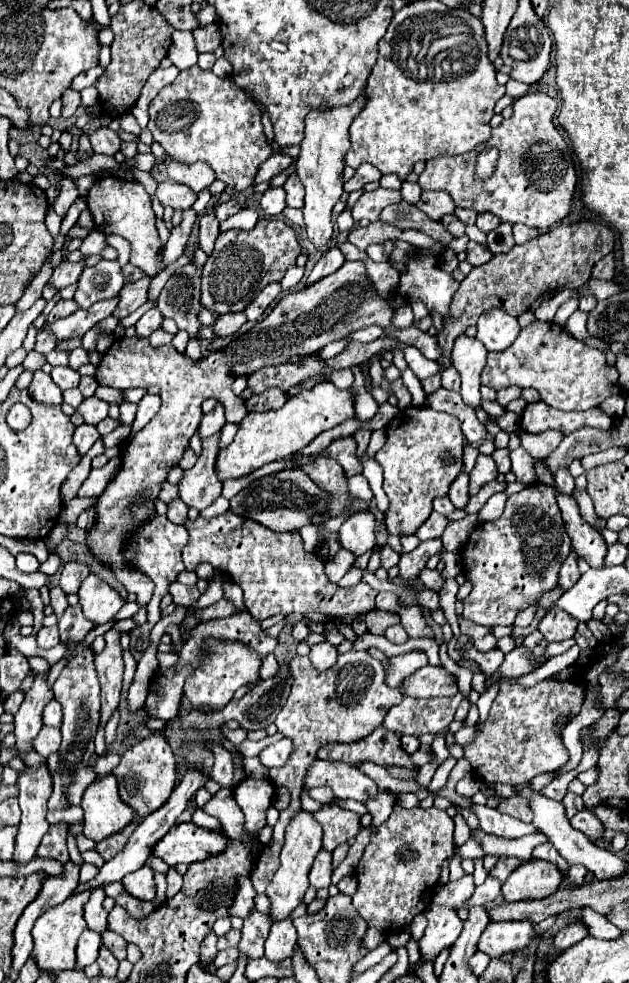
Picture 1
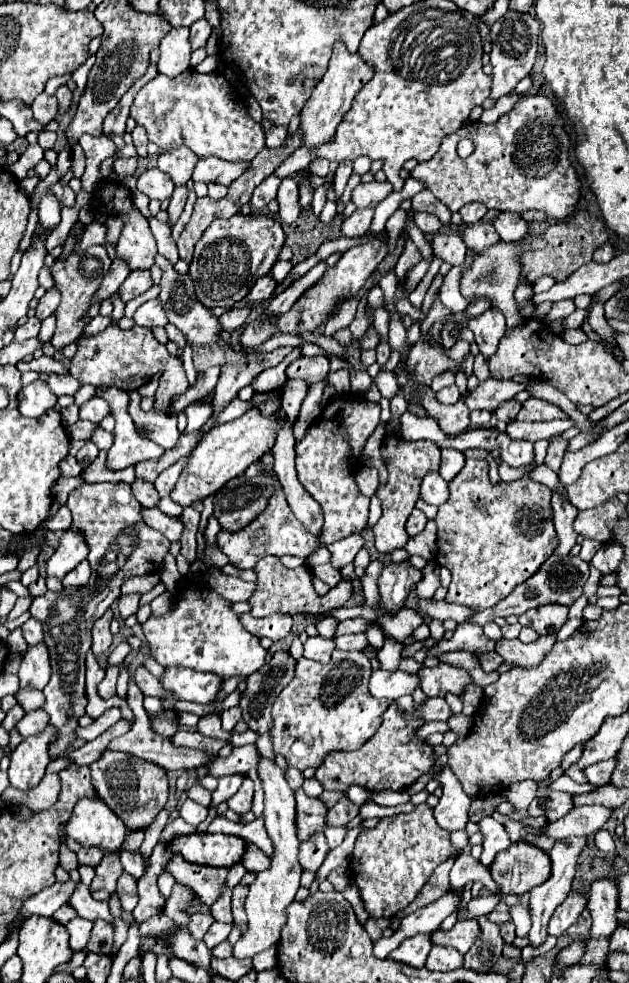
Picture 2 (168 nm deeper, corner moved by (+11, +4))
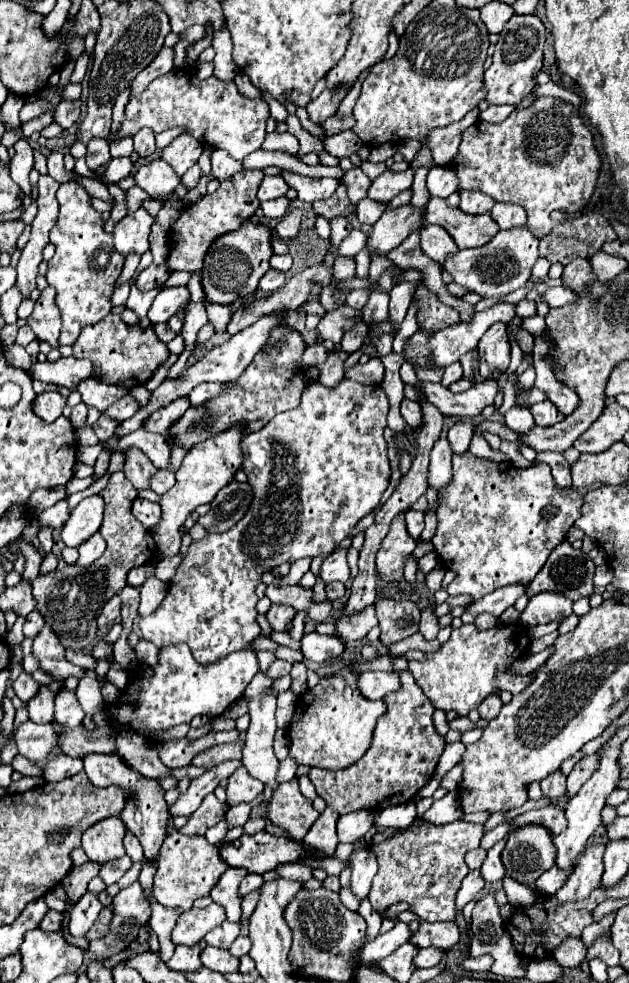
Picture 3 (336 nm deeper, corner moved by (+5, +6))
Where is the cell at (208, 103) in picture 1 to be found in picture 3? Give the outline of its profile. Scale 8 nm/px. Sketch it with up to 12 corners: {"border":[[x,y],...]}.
{"border":[[174,68],[124,110],[108,142],[142,128],[190,128],[244,160],[266,136],[268,104],[234,82]]}

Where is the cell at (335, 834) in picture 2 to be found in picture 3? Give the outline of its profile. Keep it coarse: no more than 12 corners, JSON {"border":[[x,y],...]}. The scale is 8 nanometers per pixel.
{"border":[[374,812],[338,818],[338,840],[356,842],[374,826]]}

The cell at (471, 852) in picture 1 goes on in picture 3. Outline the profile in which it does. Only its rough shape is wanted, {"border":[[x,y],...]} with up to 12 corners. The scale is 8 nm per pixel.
{"border":[[562,808],[530,810],[512,822],[544,824],[556,836],[568,826]]}

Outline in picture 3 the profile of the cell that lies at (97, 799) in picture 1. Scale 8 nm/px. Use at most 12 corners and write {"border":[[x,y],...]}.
{"border":[[120,818],[84,832],[82,848],[92,862],[106,864],[126,854]]}

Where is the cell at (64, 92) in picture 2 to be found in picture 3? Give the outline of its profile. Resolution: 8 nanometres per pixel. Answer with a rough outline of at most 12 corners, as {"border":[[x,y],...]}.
{"border":[[62,100],[54,122],[64,130],[80,118],[80,100]]}

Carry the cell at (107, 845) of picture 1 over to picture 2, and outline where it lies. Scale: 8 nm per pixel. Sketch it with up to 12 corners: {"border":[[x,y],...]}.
{"border":[[96,846],[80,848],[80,864],[98,866],[104,852]]}

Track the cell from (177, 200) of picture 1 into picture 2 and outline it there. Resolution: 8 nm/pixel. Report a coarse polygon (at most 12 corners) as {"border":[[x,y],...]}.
{"border":[[158,168],[138,178],[138,190],[148,198],[168,200],[174,182]]}

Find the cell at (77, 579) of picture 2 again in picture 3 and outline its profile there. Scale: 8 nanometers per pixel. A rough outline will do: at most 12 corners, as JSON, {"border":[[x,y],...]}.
{"border":[[94,532],[78,546],[76,566],[88,566],[106,550],[106,540]]}

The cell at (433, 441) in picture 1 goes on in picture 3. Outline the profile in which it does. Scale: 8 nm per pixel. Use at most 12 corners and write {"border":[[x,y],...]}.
{"border":[[404,512],[392,522],[376,554],[380,580],[396,582],[412,596],[404,580],[404,560],[416,548],[408,536]]}

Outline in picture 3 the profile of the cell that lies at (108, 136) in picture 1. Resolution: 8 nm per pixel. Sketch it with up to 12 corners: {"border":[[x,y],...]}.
{"border":[[104,138],[88,142],[86,164],[90,170],[110,162]]}

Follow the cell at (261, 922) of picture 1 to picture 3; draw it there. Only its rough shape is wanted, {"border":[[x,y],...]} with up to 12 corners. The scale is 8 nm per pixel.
{"border":[[248,874],[240,882],[240,896],[264,884],[260,874]]}

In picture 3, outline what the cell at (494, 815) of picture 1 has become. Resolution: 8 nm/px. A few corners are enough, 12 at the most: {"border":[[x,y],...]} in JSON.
{"border":[[506,840],[488,850],[480,868],[486,882],[500,882],[506,874],[500,852]]}

